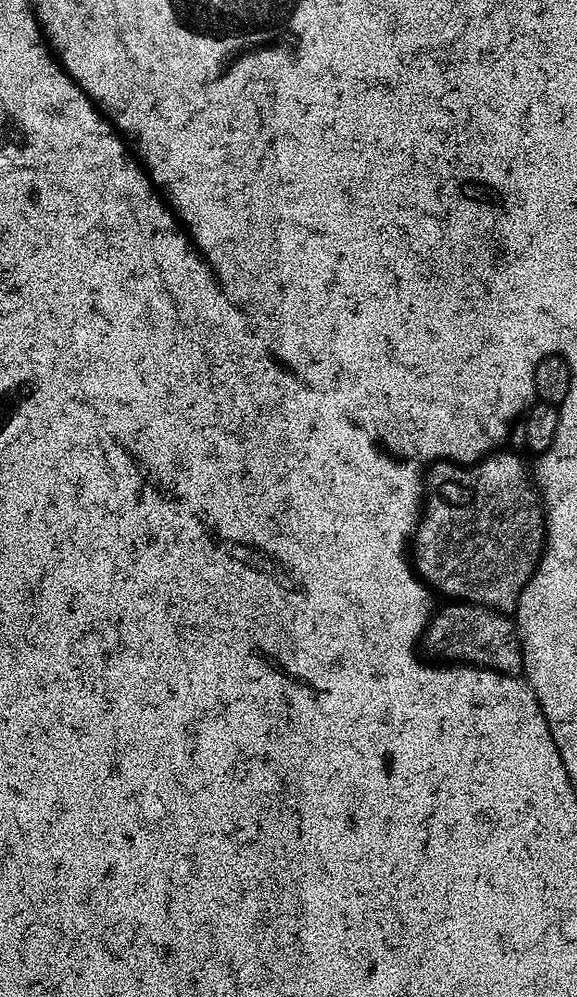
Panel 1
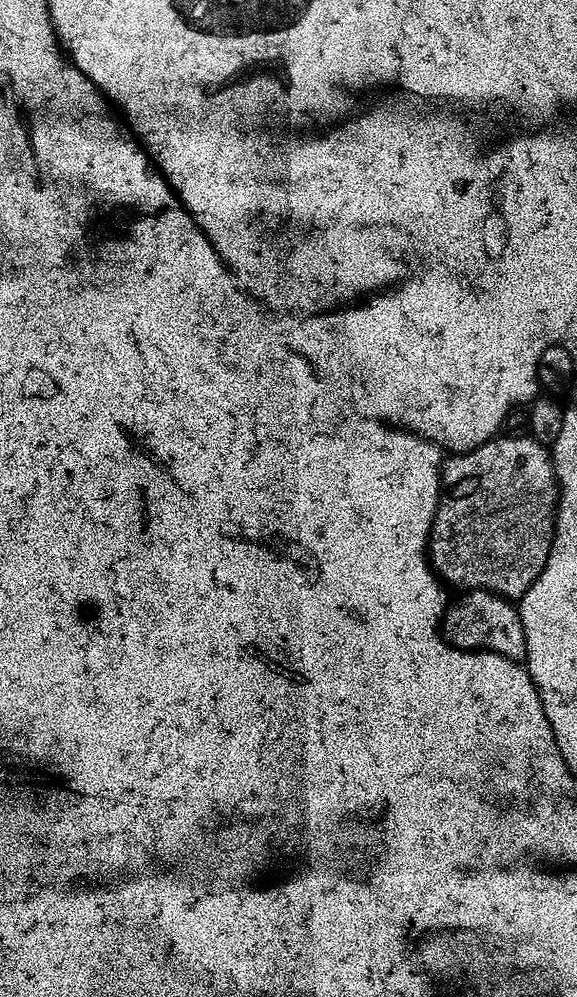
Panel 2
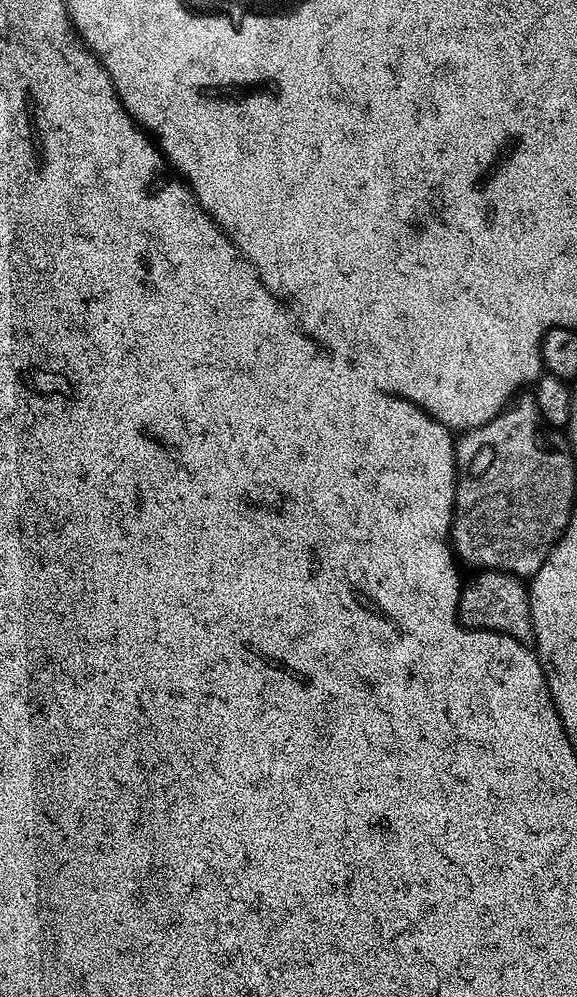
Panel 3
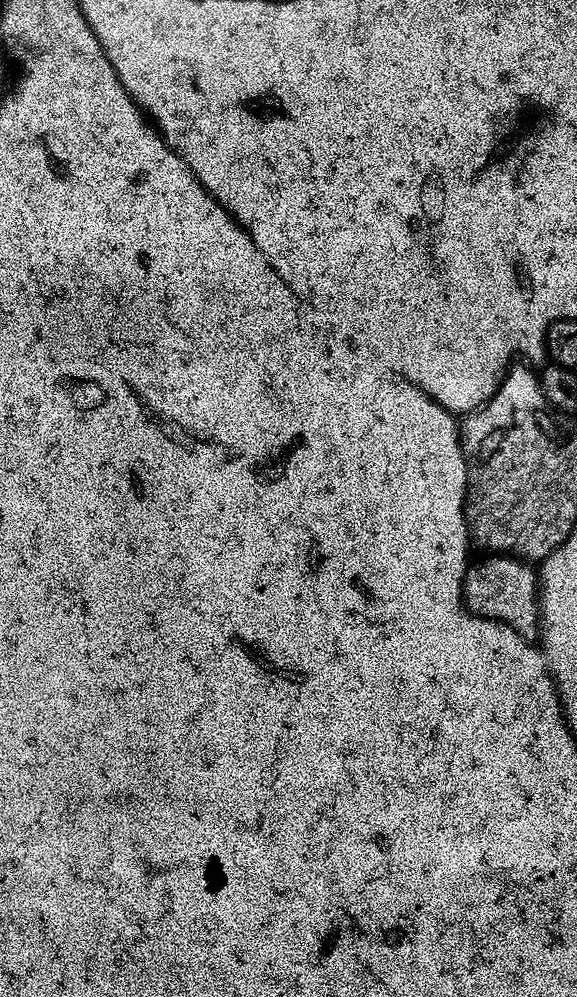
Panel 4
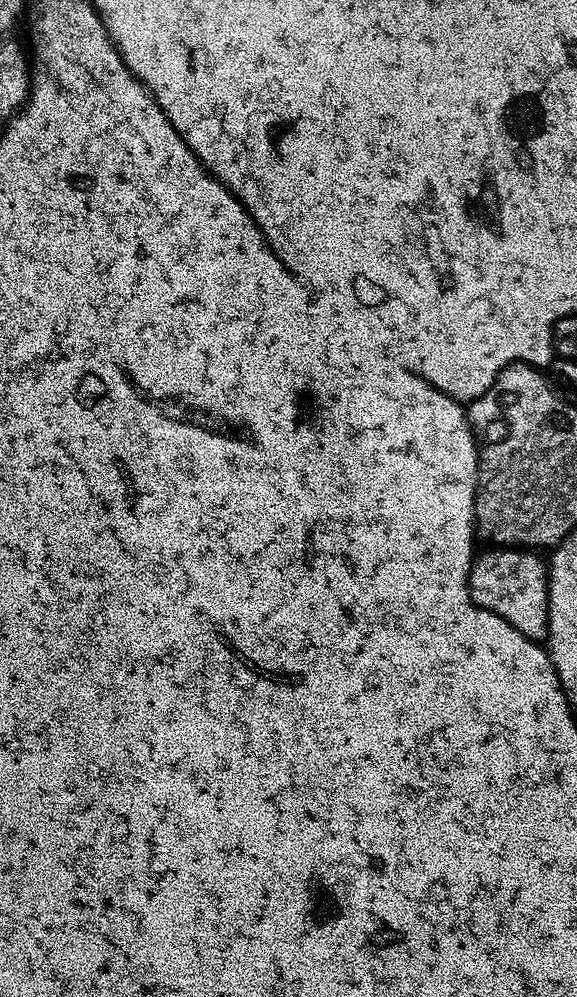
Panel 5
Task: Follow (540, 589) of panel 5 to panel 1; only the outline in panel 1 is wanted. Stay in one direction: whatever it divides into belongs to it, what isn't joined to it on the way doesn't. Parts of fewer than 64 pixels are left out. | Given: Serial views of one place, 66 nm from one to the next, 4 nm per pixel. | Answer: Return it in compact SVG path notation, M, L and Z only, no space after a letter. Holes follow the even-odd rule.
M448 602L444 609L437 611L428 621L422 637L423 647L428 647L436 656L448 658L450 662L463 662L467 665L483 663L487 668L495 668L502 674L516 674L521 671L524 655L520 652L520 638L516 634L516 625L505 613L495 612L484 604L469 604L467 602Z

